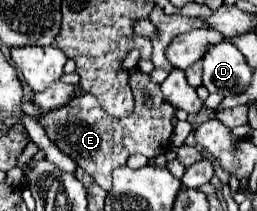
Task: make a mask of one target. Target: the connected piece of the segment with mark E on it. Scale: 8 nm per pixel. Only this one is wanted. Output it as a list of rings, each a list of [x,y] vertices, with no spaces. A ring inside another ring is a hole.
[[[132,68],[129,76],[131,76],[131,78],[129,78],[129,84],[135,98],[135,110],[133,110],[133,114],[127,116],[127,118],[113,118],[113,116],[109,116],[109,114],[101,108],[101,104],[97,102],[95,96],[85,94],[85,96],[73,100],[71,104],[63,106],[63,108],[59,108],[59,110],[55,110],[55,112],[45,114],[45,116],[39,120],[41,126],[45,128],[47,136],[55,142],[55,146],[57,146],[59,150],[63,150],[67,156],[71,156],[71,158],[77,162],[77,166],[81,166],[87,174],[91,174],[91,178],[93,178],[103,190],[107,190],[107,192],[109,192],[109,188],[111,188],[111,172],[113,172],[113,168],[125,166],[125,162],[127,162],[127,158],[129,158],[131,154],[145,154],[147,158],[157,158],[161,152],[165,152],[165,148],[169,148],[171,132],[173,132],[173,128],[171,128],[171,118],[173,118],[173,114],[175,114],[175,108],[161,96],[159,84],[155,84],[155,82],[149,78],[149,74],[141,72],[139,68]],[[146,91],[153,96],[153,106],[151,106],[151,108],[145,103],[144,94]]]

